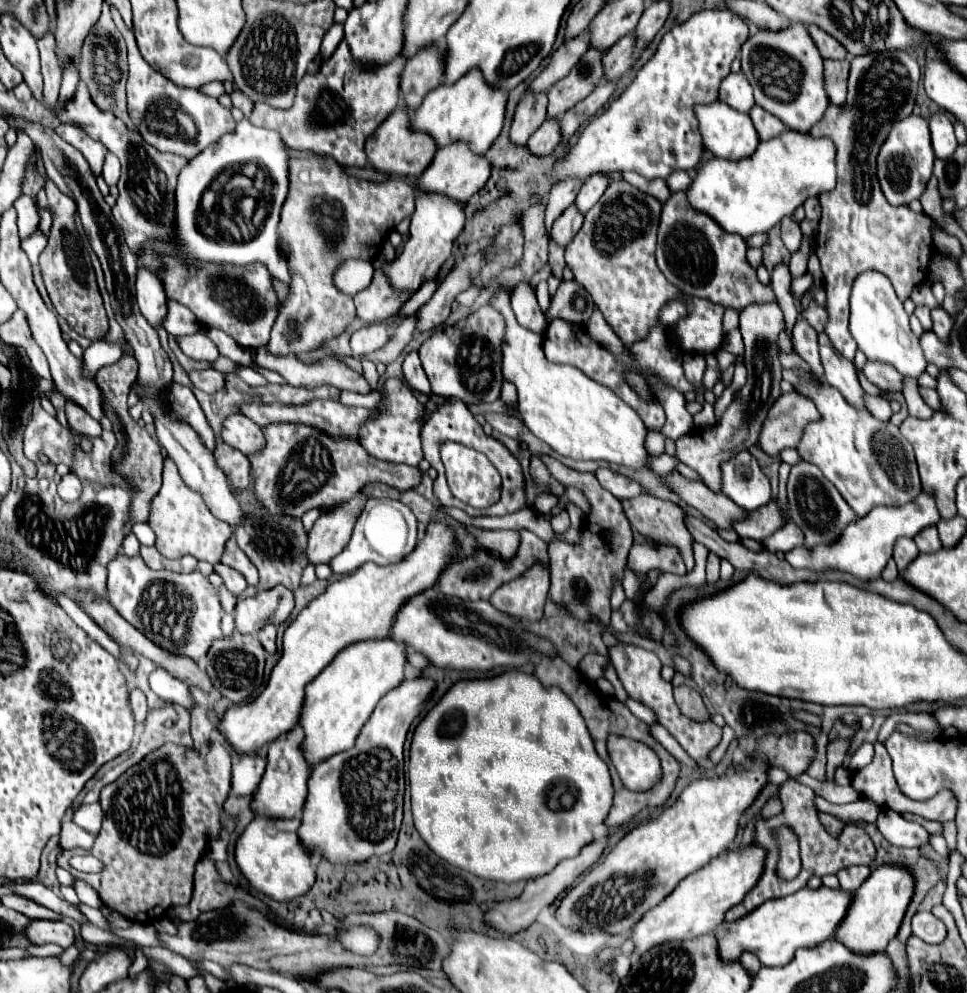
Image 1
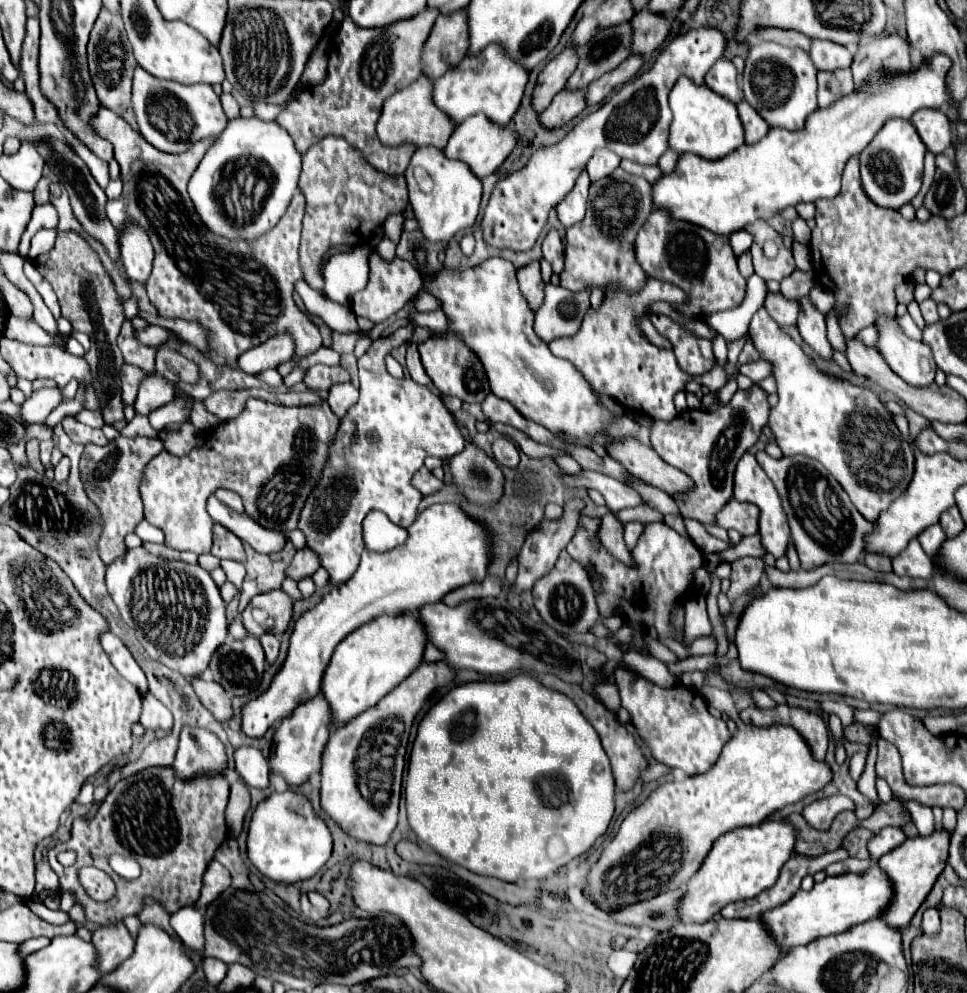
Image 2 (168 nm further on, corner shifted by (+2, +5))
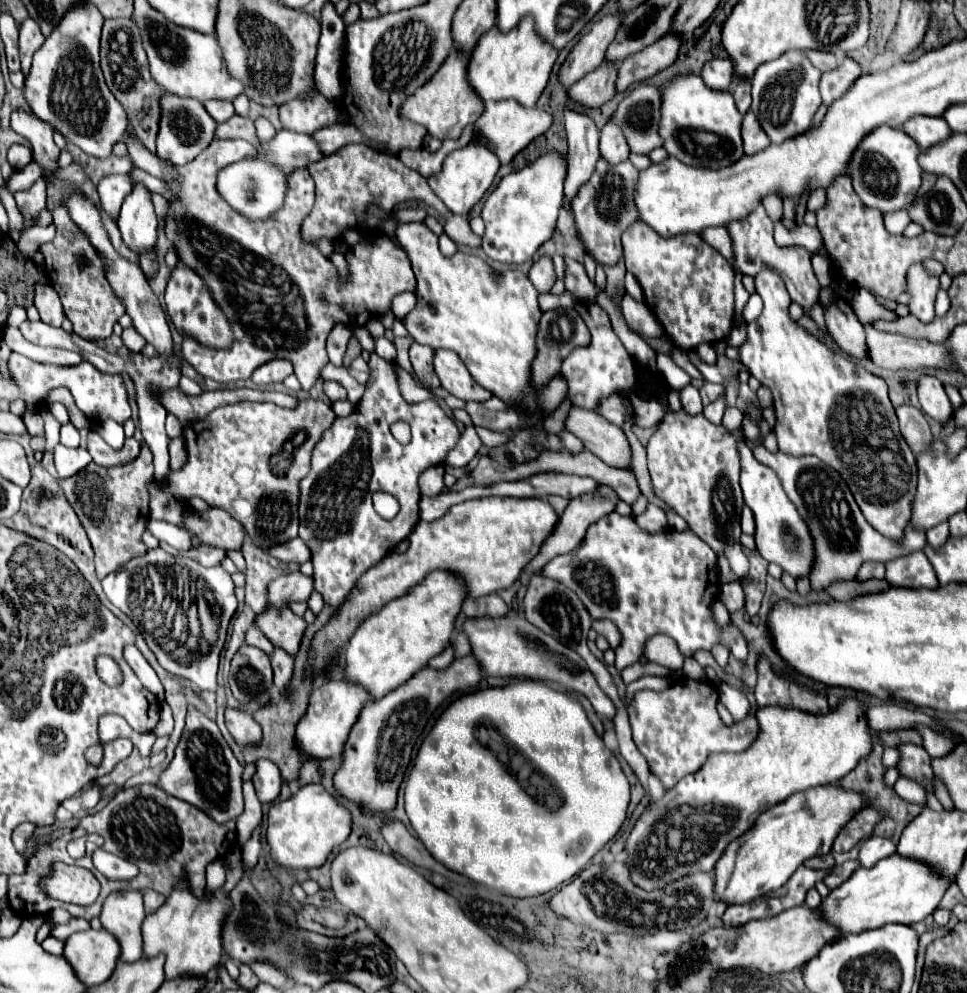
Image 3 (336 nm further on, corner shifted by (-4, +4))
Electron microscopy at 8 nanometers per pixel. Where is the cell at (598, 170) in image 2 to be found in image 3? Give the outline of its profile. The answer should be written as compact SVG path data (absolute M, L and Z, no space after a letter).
M609 121L601 129L599 151L601 157L611 165L617 165L629 157L629 145L625 141L625 135L621 133L621 129L617 129L617 125L613 125L613 121Z

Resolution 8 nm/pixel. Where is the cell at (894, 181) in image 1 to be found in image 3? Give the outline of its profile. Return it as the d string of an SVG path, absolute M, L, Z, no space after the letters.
M881 125L869 131L861 139L861 145L857 145L857 149L853 151L853 157L847 165L847 175L851 177L853 189L859 199L867 207L879 209L883 213L907 207L915 199L917 189L921 185L921 167L917 163L919 153L921 149L917 147L917 143L907 137L901 129Z

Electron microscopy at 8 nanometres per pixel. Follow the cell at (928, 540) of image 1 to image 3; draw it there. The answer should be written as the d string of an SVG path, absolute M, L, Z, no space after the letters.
M947 521L941 525L935 525L933 529L927 531L927 545L933 549L941 547L947 539L949 539L949 523Z

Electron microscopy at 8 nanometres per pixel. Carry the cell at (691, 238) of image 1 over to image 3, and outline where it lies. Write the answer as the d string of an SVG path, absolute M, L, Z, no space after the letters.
M641 221L629 225L621 239L627 271L639 281L645 305L653 311L675 347L693 351L701 343L717 343L729 337L733 327L735 271L721 253L697 233L663 239Z

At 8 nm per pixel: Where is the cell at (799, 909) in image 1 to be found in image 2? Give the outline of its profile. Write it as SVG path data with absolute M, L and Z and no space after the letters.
M873 864L863 874L841 874L827 876L823 882L815 882L813 890L797 890L791 900L761 914L761 924L765 926L769 938L781 948L789 950L793 946L809 944L815 938L845 932L853 924L877 918L891 900L891 882Z

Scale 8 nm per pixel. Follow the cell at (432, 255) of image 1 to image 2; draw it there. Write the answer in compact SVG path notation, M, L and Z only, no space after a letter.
M419 148L405 170L405 180L409 202L425 240L449 242L457 232L475 224L481 202L481 180L467 168L467 164L447 160L441 150Z

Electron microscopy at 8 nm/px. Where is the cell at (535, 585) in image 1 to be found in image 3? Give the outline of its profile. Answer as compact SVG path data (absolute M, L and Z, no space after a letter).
M599 485L597 491L571 499L569 505L567 505L567 509L563 511L563 515L561 515L561 519L559 519L555 531L553 531L553 533L547 537L547 541L543 543L541 553L539 553L539 555L537 555L527 567L525 567L523 575L531 575L535 569L543 567L543 565L545 565L547 561L551 561L553 557L557 557L557 555L561 555L561 553L569 553L569 551L573 551L573 547L579 545L581 539L585 537L589 525L593 525L595 521L599 521L599 519L605 517L607 513L613 513L615 507L617 507L617 503L619 503L619 497L617 497L617 493L613 493L613 489L611 489L609 485Z

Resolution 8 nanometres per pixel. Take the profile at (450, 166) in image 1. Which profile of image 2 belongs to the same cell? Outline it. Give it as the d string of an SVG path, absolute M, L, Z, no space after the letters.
M473 114L455 126L443 152L447 158L461 160L467 166L471 166L471 172L477 178L485 178L485 176L493 174L503 164L503 160L511 154L511 150L515 148L515 140L517 140L517 136L513 132L509 132L507 128L501 128L501 126L489 122L483 114Z

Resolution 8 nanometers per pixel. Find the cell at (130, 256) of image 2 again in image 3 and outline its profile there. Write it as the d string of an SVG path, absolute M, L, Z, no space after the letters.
M133 183L131 193L125 197L125 201L121 205L121 215L119 215L117 225L119 225L119 231L123 235L123 241L135 253L145 253L151 247L155 247L155 243L157 243L157 215L153 209L151 191L143 183Z

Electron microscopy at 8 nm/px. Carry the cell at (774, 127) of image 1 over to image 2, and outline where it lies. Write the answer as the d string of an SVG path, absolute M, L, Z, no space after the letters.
M741 100L737 104L737 110L739 110L739 116L743 120L743 126L745 126L745 138L747 138L747 144L755 144L759 142L767 130L769 130L769 124L767 120L763 120L759 116L759 112L755 112L755 108L751 108L747 104L747 100Z

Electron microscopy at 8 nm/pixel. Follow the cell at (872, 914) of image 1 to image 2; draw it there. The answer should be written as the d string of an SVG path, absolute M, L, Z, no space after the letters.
M945 830L935 832L927 838L925 836L909 838L899 848L893 848L891 852L883 854L877 862L877 866L883 868L883 872L887 872L887 878L891 880L891 884L895 888L895 896L891 896L891 904L887 904L887 912L883 912L883 916L879 916L879 918L887 920L887 924L891 924L891 928L909 926L909 920L913 918L913 914L917 912L917 908L921 906L921 902L933 888L933 882L945 868L947 856L949 856L949 834Z

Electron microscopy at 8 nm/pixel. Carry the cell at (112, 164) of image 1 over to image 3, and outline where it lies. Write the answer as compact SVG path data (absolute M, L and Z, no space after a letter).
M81 3L71 9L35 53L23 87L33 115L93 157L109 157L111 147L123 139L127 129L125 109L105 85L99 67L101 27L103 17L93 5Z

